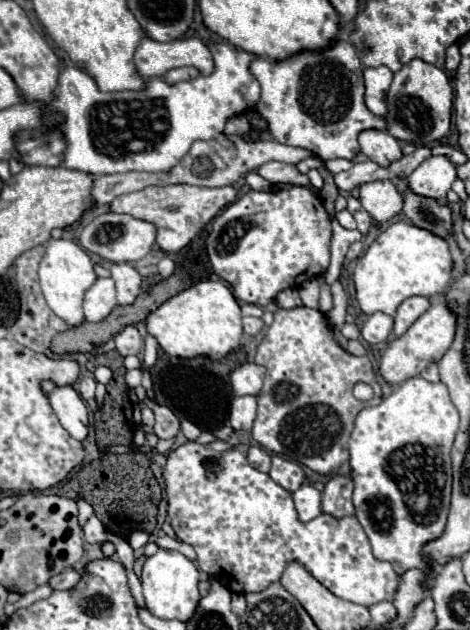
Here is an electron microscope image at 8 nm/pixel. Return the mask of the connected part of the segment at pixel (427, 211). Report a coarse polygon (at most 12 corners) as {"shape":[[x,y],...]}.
{"shape":[[404,180],[396,188],[406,222],[444,240],[454,238],[452,210],[414,194]]}

